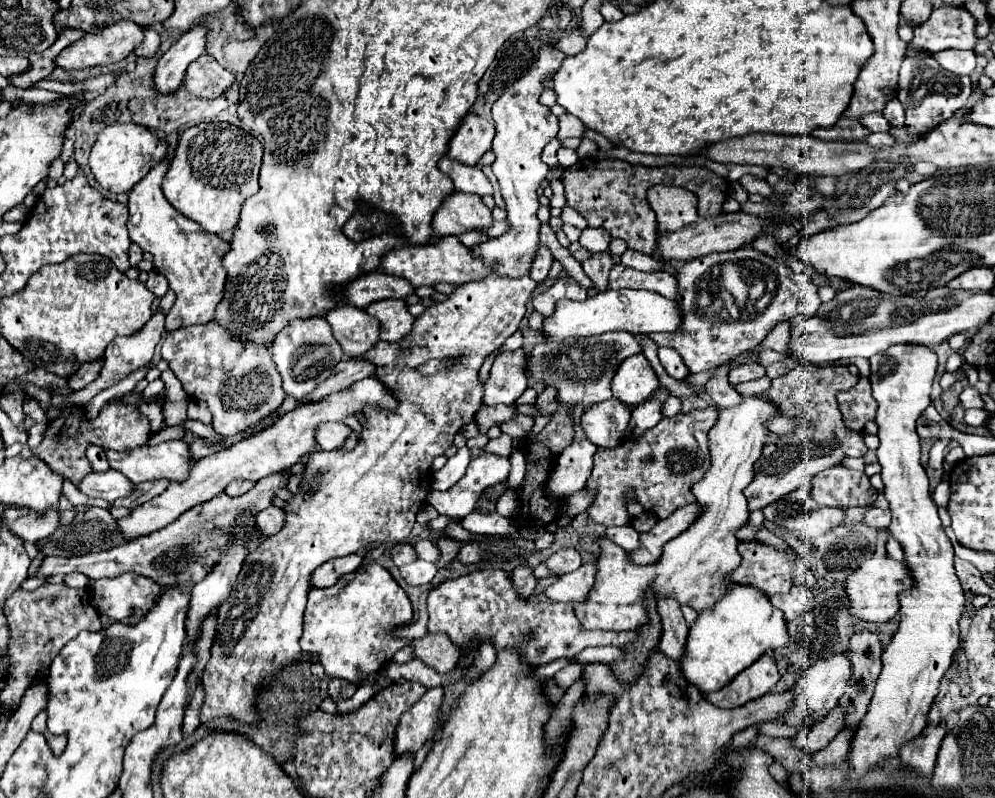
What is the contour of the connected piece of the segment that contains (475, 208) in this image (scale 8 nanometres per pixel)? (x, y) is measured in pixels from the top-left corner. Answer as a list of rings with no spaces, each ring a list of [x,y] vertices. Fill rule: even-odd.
[[[454,191],[436,211],[432,219],[434,235],[462,235],[474,229],[488,229],[492,225],[492,213],[480,197]]]

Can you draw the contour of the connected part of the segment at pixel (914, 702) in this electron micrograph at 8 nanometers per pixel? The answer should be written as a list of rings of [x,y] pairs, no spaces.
[[[892,345],[886,353],[872,357],[870,365],[870,383],[878,401],[880,447],[876,455],[882,465],[884,497],[892,511],[888,529],[904,549],[904,561],[914,573],[914,589],[900,597],[900,627],[882,653],[882,673],[874,685],[874,697],[852,737],[848,753],[850,781],[862,779],[882,759],[898,755],[904,743],[922,733],[928,709],[938,693],[938,683],[950,669],[952,655],[958,649],[958,621],[964,613],[964,591],[952,563],[954,549],[928,491],[928,477],[920,463],[920,437],[916,433],[916,419],[930,405],[936,353],[928,347]]]

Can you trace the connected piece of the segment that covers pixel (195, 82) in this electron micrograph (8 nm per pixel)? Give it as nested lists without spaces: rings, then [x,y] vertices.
[[[204,53],[194,63],[188,65],[182,87],[200,99],[216,99],[226,95],[234,85],[234,75],[224,69],[212,55]]]

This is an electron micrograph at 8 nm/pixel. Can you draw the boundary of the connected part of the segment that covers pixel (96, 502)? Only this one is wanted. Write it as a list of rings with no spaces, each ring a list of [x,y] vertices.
[[[64,479],[63,494],[67,497],[73,506],[90,505],[90,507],[107,507],[107,501],[100,498],[91,498],[80,492],[69,479]]]

